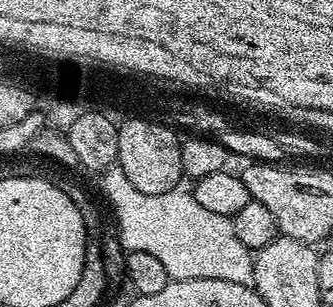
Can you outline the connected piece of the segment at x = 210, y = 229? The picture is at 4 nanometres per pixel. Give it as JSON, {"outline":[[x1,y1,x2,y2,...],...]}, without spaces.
{"outline":[[181,192,142,195,141,201,149,201,149,254,162,261,175,281,223,279,252,286,254,254,239,243,232,220,199,207,192,195]]}

